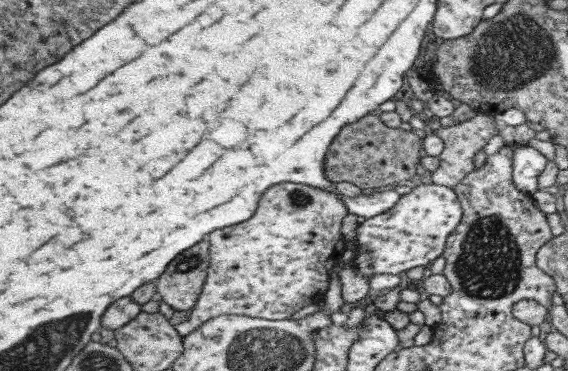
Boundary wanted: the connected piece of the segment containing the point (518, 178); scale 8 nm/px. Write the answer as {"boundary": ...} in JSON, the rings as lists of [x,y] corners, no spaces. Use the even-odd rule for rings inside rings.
{"boundary":[[[528,146],[513,147],[511,155],[511,185],[517,190],[532,194],[537,187],[537,178],[543,171],[546,159]]]}

